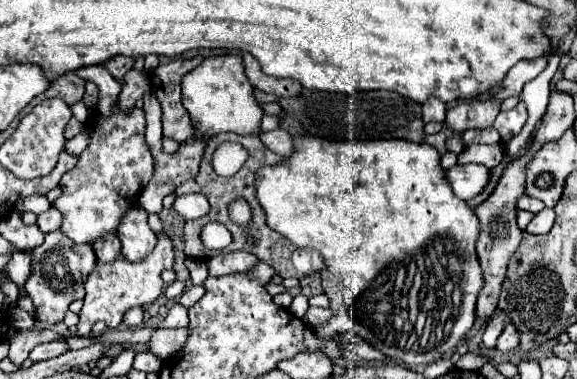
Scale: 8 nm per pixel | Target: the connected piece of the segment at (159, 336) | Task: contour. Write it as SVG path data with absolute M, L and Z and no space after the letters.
M154 329L148 341L148 353L160 359L168 359L178 353L188 339L188 329Z

